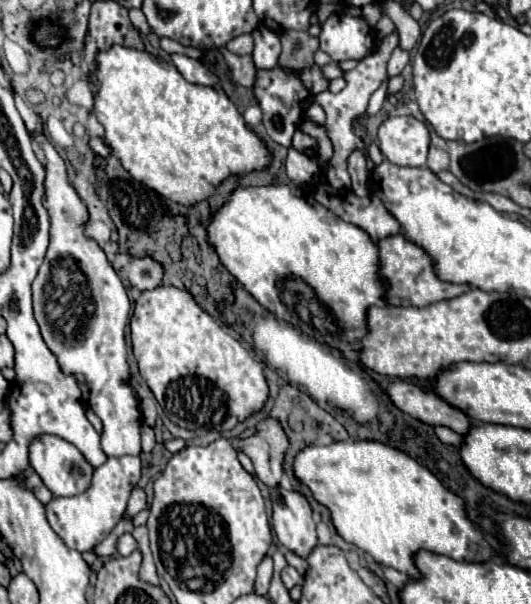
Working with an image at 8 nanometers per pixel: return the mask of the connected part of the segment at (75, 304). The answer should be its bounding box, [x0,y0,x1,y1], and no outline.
[32,118,142,456]

